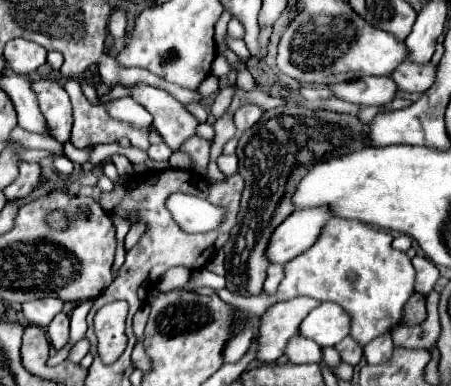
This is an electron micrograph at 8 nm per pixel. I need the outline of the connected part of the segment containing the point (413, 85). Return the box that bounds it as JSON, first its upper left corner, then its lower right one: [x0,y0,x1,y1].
[389,62,435,92]

